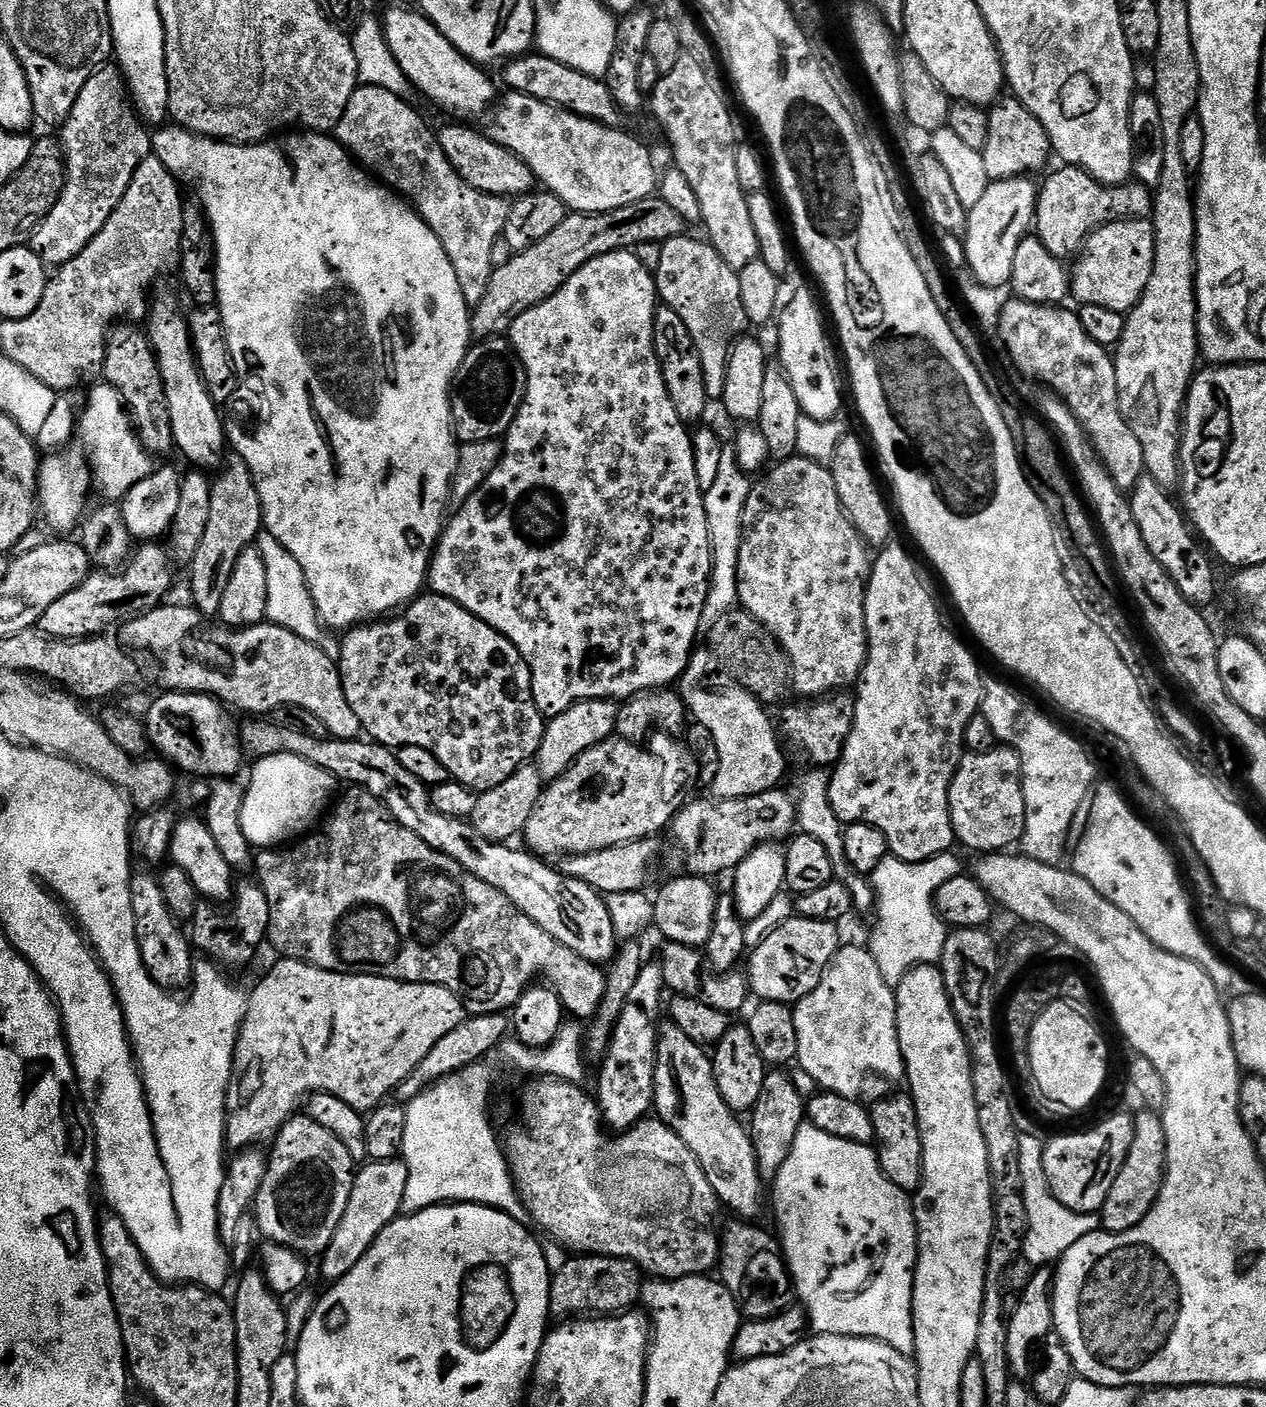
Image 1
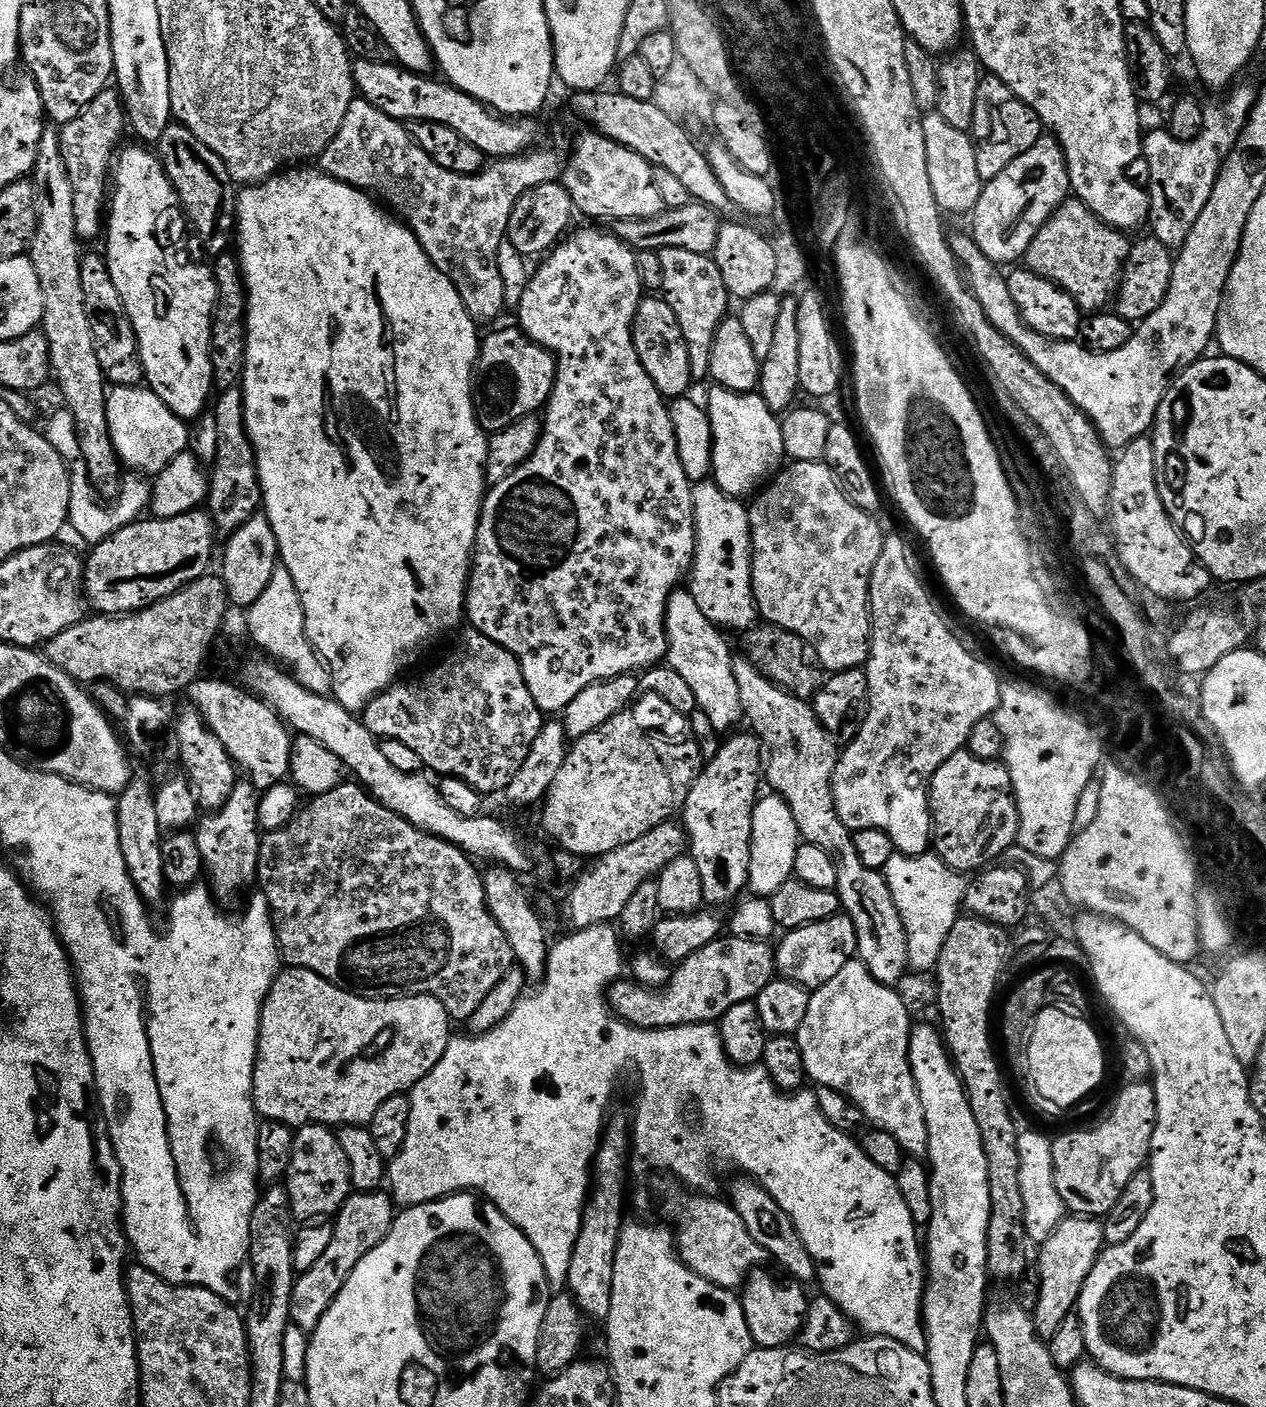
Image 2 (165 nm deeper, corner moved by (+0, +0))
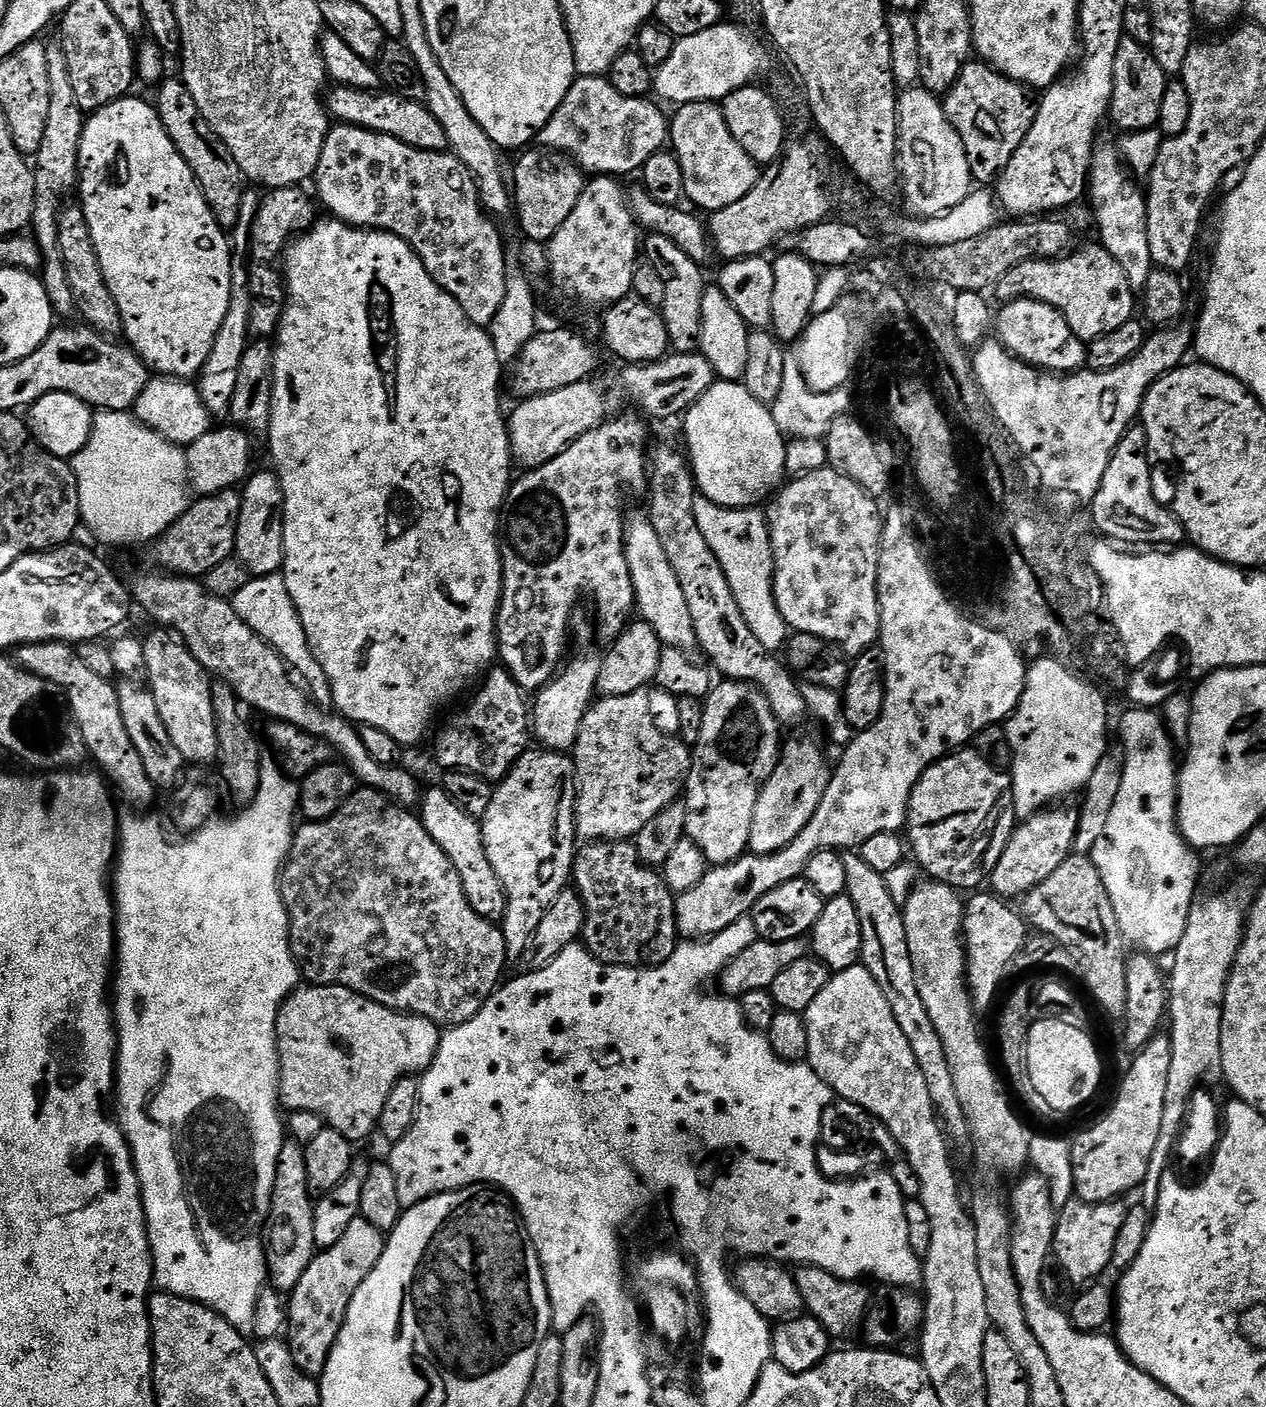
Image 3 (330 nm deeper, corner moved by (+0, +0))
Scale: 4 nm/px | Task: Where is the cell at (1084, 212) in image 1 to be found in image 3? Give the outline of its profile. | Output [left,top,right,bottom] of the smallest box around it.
[994,242,1138,342]

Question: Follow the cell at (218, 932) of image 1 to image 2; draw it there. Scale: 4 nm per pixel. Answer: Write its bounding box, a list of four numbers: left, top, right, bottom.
[194,779,260,905]

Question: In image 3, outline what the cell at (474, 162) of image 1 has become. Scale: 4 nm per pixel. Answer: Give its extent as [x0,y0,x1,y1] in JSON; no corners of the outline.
[326,86,448,152]

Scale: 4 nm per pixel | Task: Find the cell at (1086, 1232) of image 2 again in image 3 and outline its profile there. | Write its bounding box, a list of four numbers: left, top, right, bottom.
[1054,1198,1128,1286]

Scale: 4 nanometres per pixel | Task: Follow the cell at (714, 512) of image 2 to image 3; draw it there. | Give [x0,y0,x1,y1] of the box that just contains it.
[694,495,790,654]

